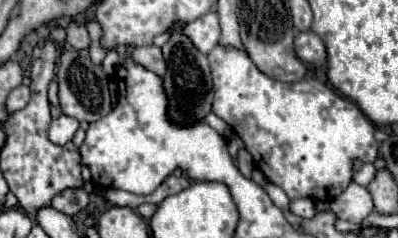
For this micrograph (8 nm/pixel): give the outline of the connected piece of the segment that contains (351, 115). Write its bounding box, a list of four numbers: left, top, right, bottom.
[207,44,379,202]

